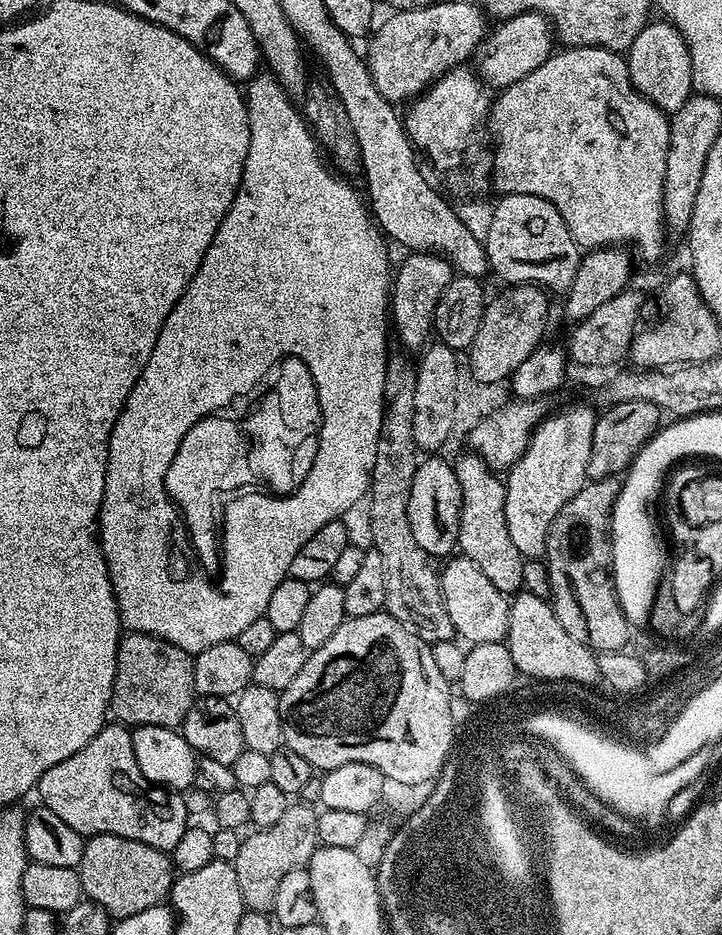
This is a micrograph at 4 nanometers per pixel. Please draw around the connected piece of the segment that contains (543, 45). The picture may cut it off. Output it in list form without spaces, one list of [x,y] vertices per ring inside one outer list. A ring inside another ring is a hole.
[[[523,12],[510,16],[496,27],[500,28],[493,32],[491,29],[476,49],[474,64],[489,89],[503,90],[518,82],[518,78],[526,78],[530,70],[538,70],[538,66],[542,66],[542,62],[546,62],[546,58],[552,55],[554,28],[548,17],[540,12]]]

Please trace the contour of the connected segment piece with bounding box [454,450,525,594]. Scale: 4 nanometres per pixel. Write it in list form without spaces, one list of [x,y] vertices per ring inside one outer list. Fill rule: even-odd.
[[[465,451],[465,456],[454,460],[454,467],[458,474],[458,482],[462,486],[462,510],[460,511],[460,539],[459,551],[498,586],[498,590],[505,594],[515,594],[523,589],[522,566],[525,557],[521,556],[518,546],[510,538],[510,530],[506,530],[506,494],[505,481],[500,480],[495,471],[476,455],[475,452]]]

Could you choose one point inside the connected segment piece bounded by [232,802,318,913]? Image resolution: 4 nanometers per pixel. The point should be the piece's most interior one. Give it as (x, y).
(267, 854)

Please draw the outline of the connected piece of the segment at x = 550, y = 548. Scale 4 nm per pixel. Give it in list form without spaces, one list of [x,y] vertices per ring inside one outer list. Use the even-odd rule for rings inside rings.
[[[607,476],[601,480],[588,480],[584,488],[578,490],[578,494],[574,494],[574,498],[570,498],[570,502],[566,502],[566,506],[562,506],[562,510],[558,510],[558,514],[550,526],[550,534],[546,538],[546,550],[543,554],[543,559],[548,565],[550,586],[552,587],[550,603],[552,609],[556,612],[558,622],[562,622],[563,628],[565,628],[572,637],[578,638],[578,642],[582,642],[597,654],[601,652],[619,652],[629,647],[628,635],[630,635],[630,629],[626,618],[622,614],[620,600],[616,597],[616,586],[612,583],[612,507],[615,506],[617,498],[620,497],[621,483],[622,480],[620,476]]]

